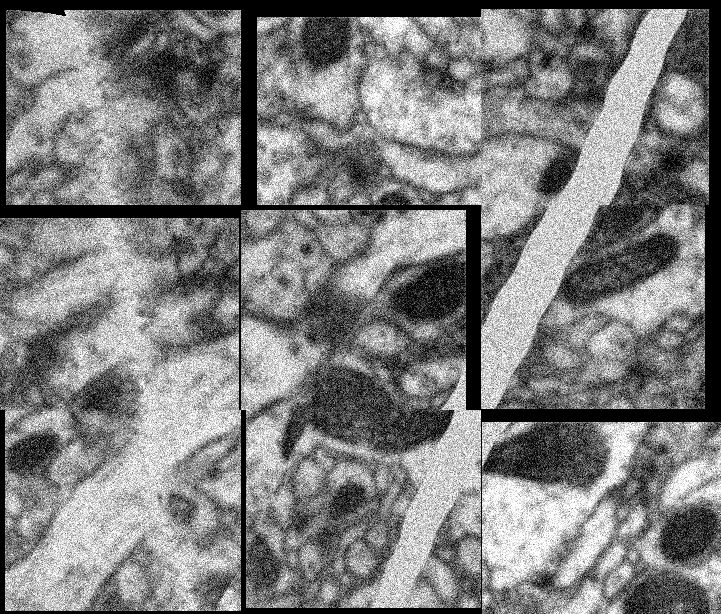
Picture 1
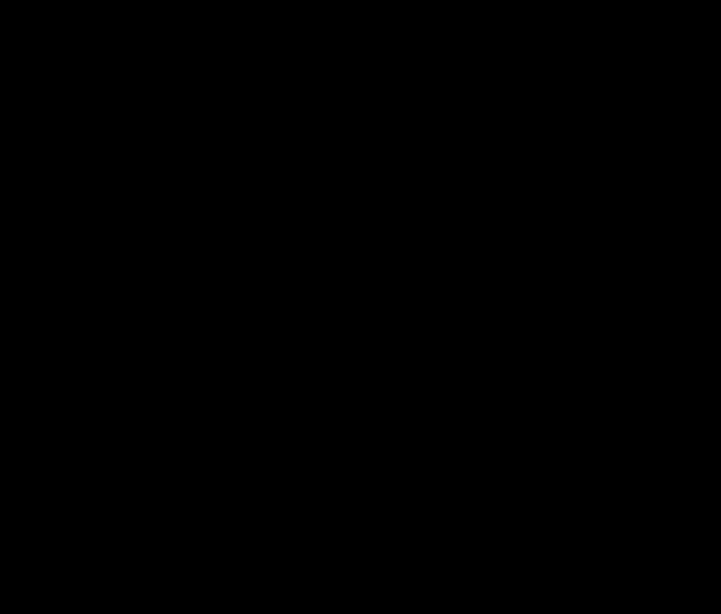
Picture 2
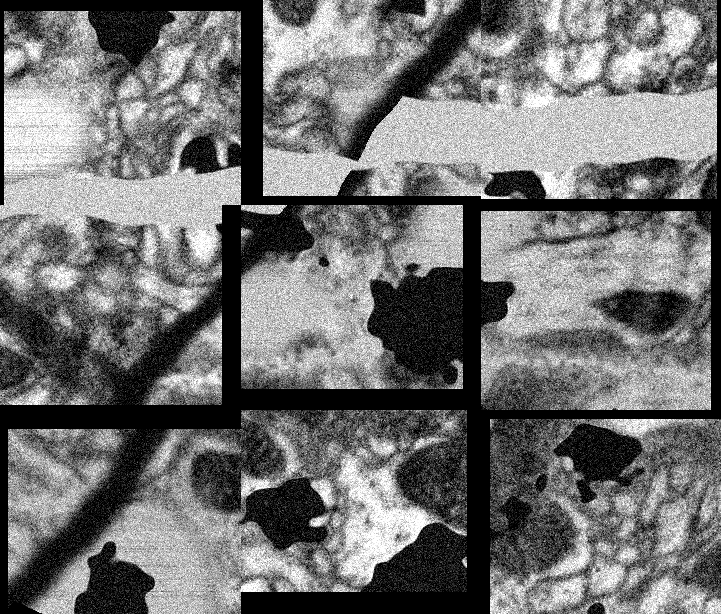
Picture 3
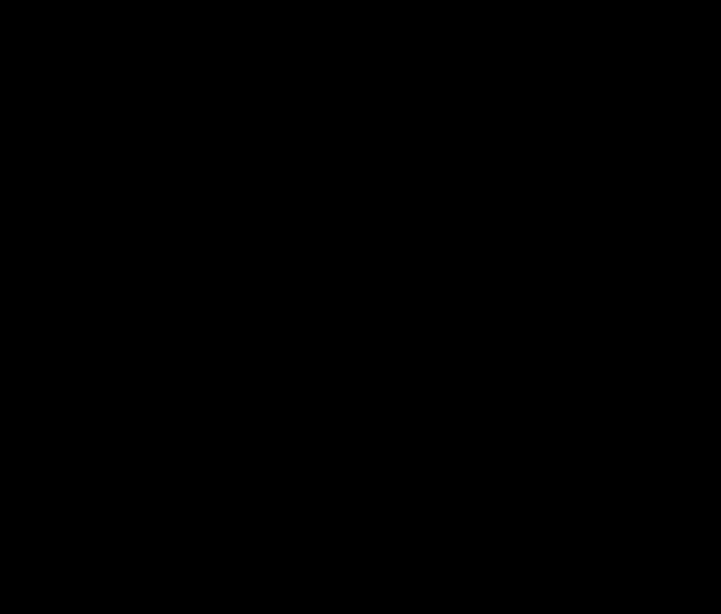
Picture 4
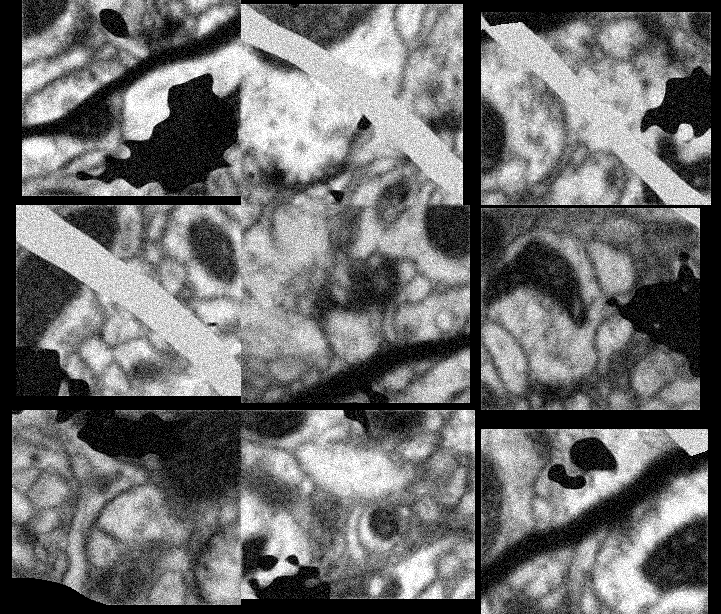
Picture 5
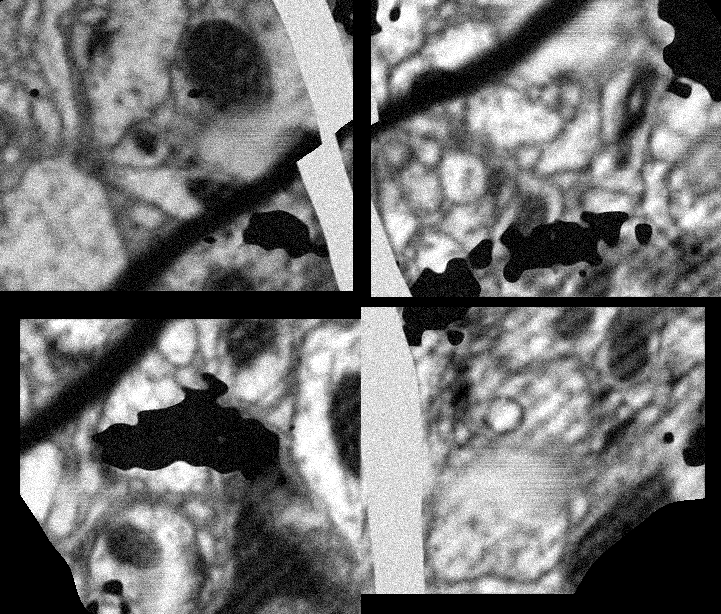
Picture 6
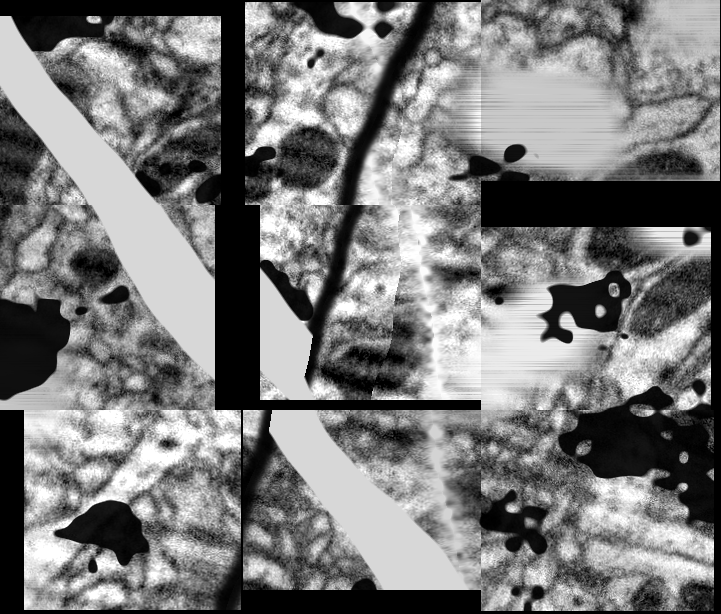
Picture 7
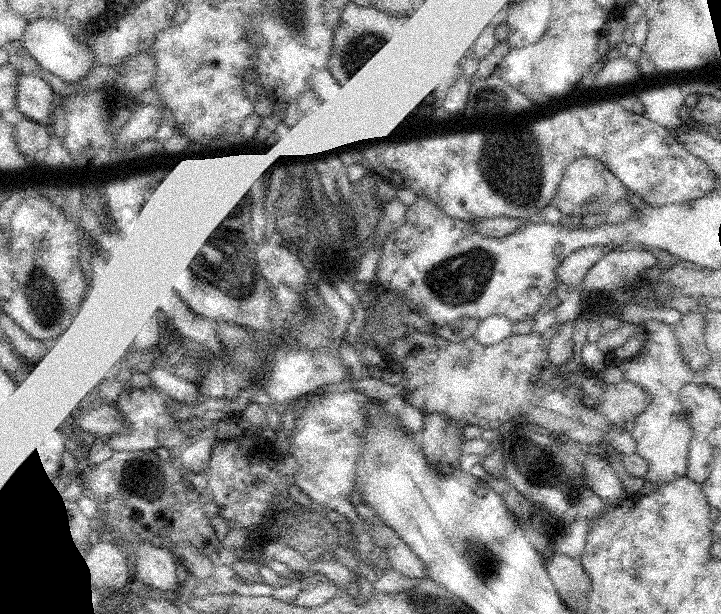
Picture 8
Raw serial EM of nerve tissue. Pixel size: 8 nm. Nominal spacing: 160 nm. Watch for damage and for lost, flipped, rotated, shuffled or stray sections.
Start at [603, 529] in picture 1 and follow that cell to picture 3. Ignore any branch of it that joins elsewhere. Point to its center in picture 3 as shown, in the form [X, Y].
[549, 597]

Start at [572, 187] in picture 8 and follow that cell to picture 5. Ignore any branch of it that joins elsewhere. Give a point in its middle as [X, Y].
[356, 336]

